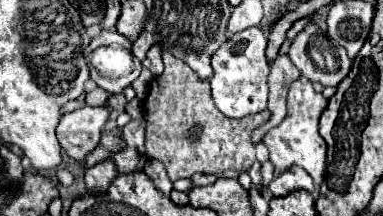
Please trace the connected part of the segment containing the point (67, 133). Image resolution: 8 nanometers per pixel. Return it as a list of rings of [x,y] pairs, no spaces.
[[[90,107],[64,113],[56,133],[62,149],[68,157],[80,161],[84,159],[100,141],[100,133],[104,123],[108,121],[110,111],[106,107]]]

